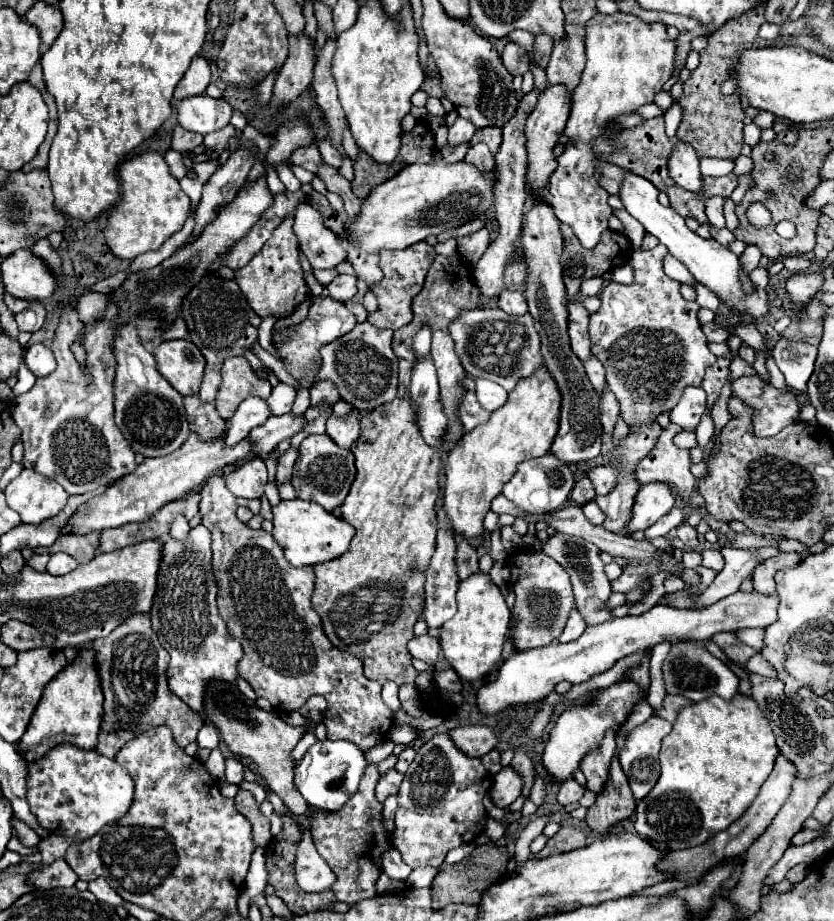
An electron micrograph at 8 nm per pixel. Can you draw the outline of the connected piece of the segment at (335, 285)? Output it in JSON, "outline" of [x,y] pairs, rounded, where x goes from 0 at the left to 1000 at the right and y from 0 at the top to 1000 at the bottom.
{"outline":[[[404,299],[397,309],[392,312],[394,314],[394,320],[409,329],[418,327],[426,318],[428,318],[428,309],[426,309],[426,299]]]}

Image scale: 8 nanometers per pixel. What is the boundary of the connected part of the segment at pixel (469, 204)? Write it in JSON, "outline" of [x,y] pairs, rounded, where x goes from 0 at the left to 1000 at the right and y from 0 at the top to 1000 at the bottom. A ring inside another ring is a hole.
{"outline":[[[531,175],[488,179],[478,190],[445,207],[442,216],[435,218],[430,236],[421,244],[414,244],[416,257],[433,264],[438,273],[454,275],[457,270],[483,270],[510,262],[514,255],[553,246],[560,240],[582,236],[591,218],[594,194],[594,181],[589,186],[574,186],[560,175],[546,179]]]}

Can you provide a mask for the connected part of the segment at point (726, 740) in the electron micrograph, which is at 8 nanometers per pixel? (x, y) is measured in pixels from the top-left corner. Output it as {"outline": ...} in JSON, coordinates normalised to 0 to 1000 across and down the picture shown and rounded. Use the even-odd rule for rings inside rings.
{"outline":[[[888,752],[876,761],[867,761],[855,755],[853,759],[819,768],[807,794],[795,802],[790,818],[793,844],[781,861],[764,872],[761,902],[790,922],[826,922],[843,917],[855,904],[872,900],[896,881],[896,876],[910,863],[912,852],[922,844],[932,818],[934,813],[929,809],[929,798],[922,783],[908,763],[891,757]]]}

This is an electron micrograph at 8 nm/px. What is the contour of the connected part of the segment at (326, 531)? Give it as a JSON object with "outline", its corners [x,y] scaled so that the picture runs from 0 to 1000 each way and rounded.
{"outline":[[[356,540],[349,544],[337,544],[327,550],[327,583],[339,594],[342,605],[351,616],[366,616],[409,605],[426,583],[426,572],[411,561],[390,555],[385,548]]]}

